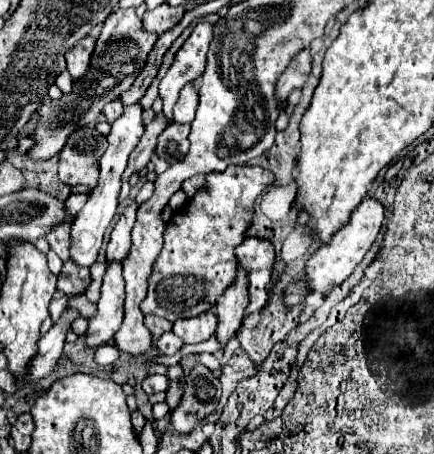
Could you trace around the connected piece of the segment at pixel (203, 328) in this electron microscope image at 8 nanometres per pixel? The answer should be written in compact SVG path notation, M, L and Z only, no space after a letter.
M209 309L197 317L187 317L187 319L177 319L173 323L173 333L183 339L183 343L201 343L213 335L217 327L217 317Z

